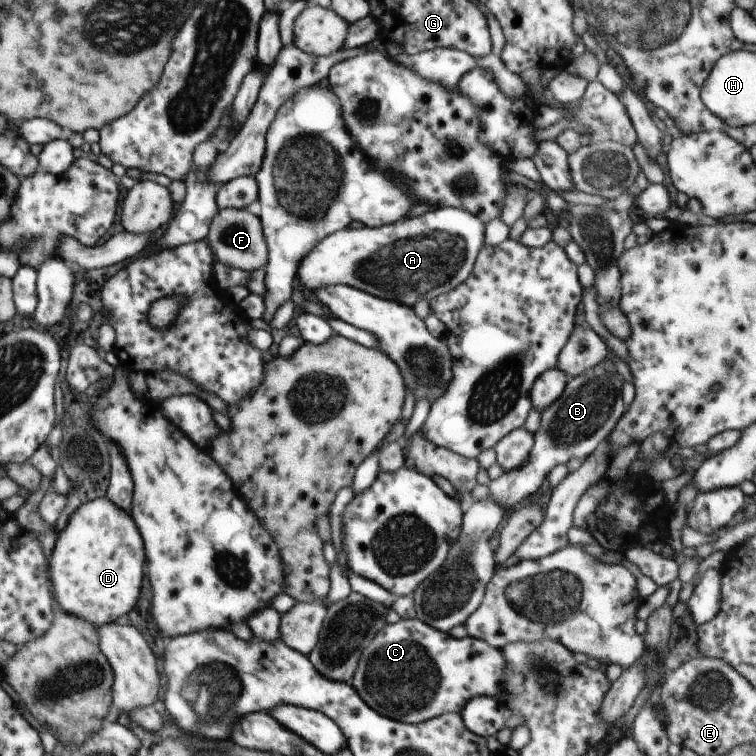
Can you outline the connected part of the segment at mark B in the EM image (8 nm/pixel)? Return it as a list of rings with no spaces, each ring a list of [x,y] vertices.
[[[610,356],[585,373],[569,379],[560,398],[542,410],[540,428],[533,434],[534,446],[528,454],[528,460],[520,468],[505,472],[495,480],[490,479],[488,498],[496,500],[505,511],[510,512],[516,504],[538,492],[552,468],[566,464],[572,458],[581,461],[588,458],[598,444],[606,440],[624,414],[622,382],[624,379]]]

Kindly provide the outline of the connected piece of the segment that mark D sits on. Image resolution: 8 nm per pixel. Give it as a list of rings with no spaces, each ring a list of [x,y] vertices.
[[[106,497],[81,503],[70,517],[68,524],[57,533],[57,544],[50,556],[50,580],[53,580],[56,610],[64,610],[87,620],[96,627],[117,622],[118,616],[128,614],[138,598],[144,582],[144,544],[138,528],[134,526],[130,514]]]

